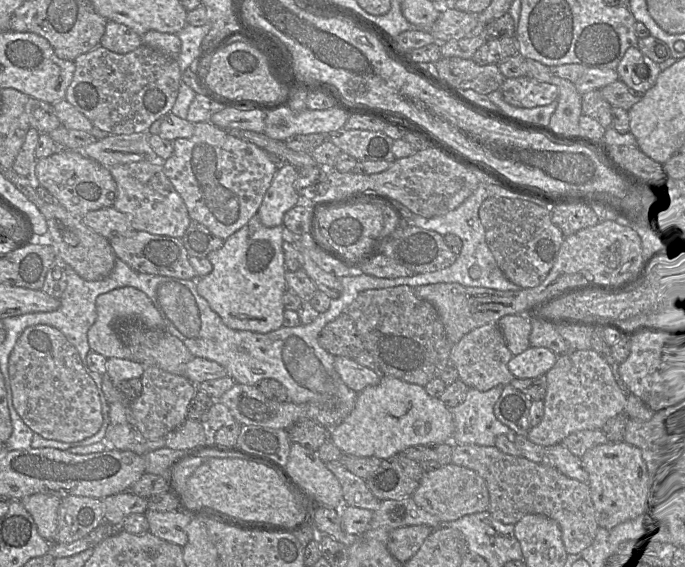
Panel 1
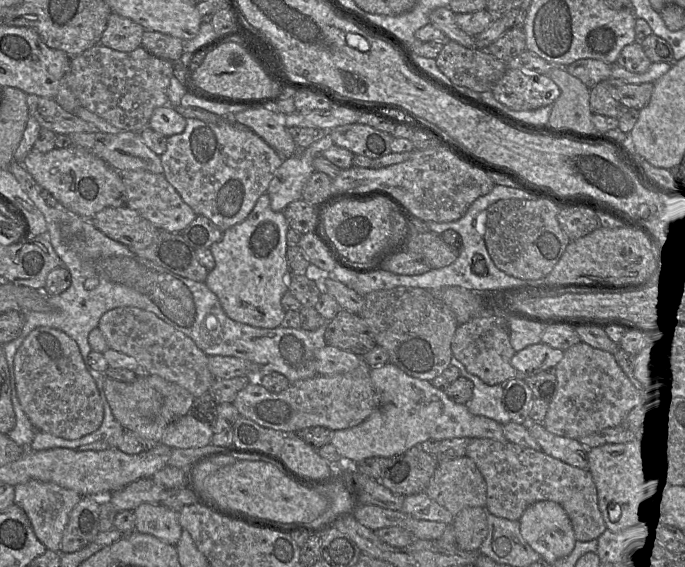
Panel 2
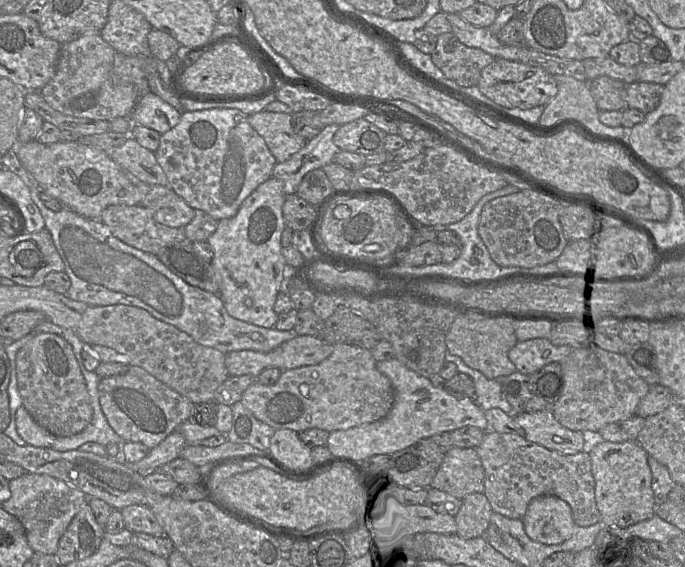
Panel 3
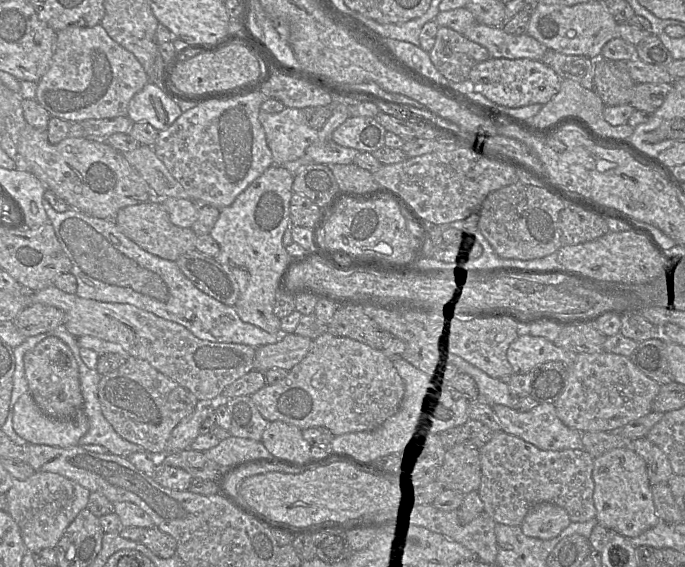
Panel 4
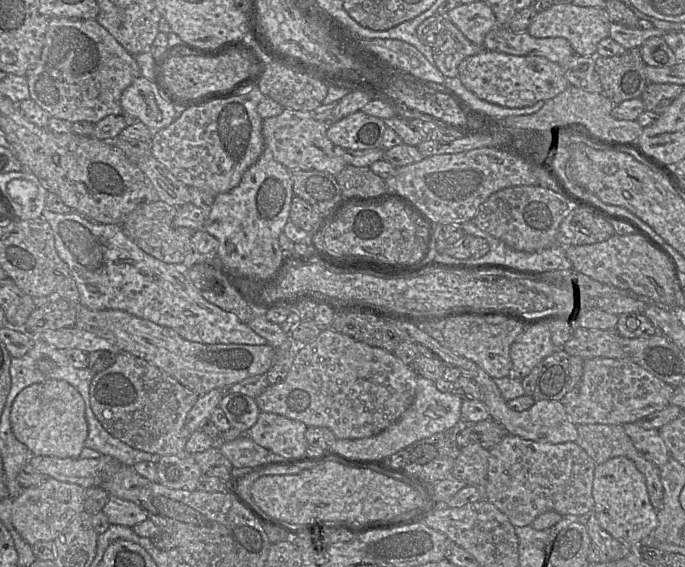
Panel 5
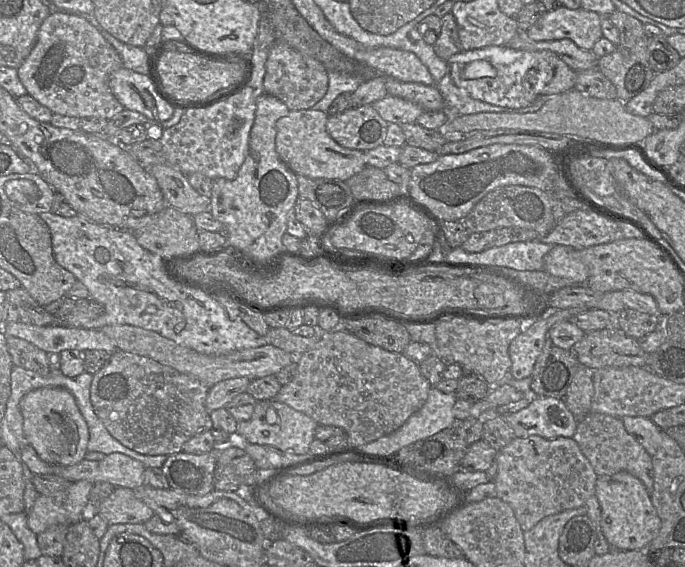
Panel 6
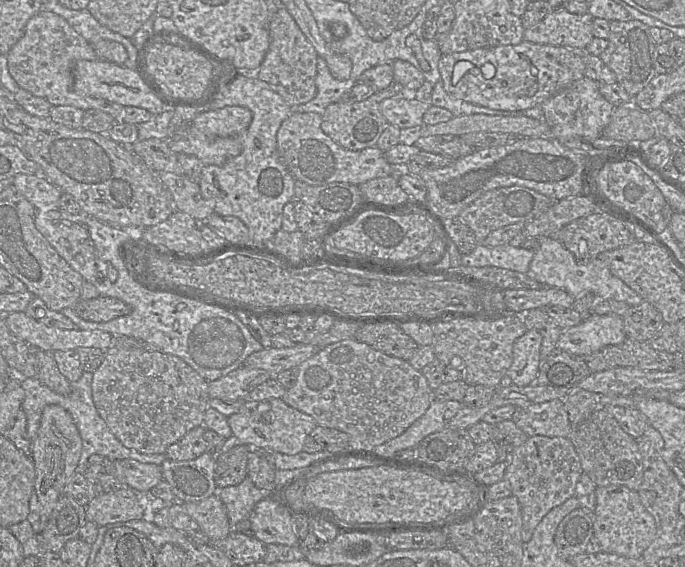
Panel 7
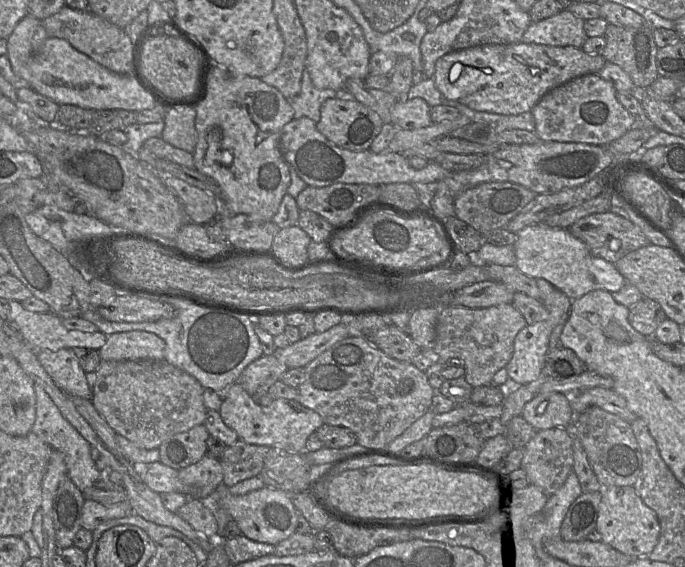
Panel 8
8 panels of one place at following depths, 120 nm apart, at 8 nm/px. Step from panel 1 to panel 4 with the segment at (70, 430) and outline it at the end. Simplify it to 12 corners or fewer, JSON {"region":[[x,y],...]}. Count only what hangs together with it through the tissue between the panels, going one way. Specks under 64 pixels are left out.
{"region":[[48,336],[24,355],[28,392],[48,417],[83,410],[77,362]]}

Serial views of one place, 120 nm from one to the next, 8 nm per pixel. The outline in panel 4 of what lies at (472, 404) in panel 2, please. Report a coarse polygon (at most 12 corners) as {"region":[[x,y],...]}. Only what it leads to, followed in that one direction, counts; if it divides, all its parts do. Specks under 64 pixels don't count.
{"region":[[444,344],[446,362],[476,382],[479,401],[515,407],[506,379],[493,378]]}

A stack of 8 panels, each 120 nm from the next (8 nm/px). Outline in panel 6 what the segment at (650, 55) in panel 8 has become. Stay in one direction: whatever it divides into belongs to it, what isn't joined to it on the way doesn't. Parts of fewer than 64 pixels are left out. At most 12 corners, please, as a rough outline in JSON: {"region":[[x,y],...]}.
{"region":[[616,9],[620,40],[597,67],[626,103],[655,75],[643,24]]}

